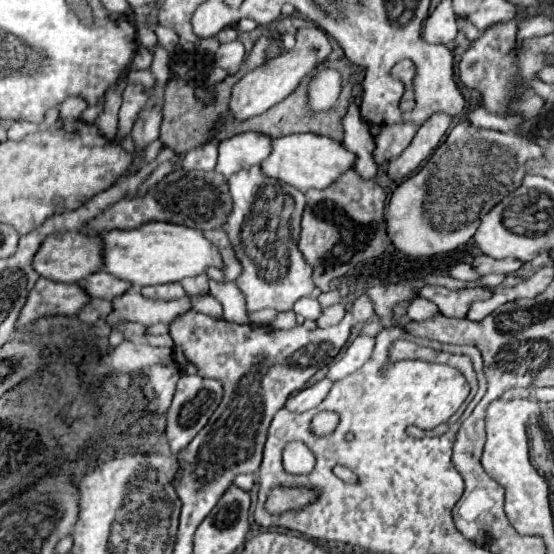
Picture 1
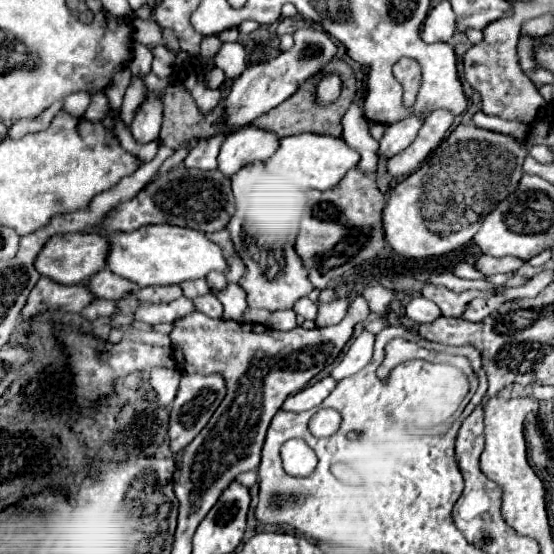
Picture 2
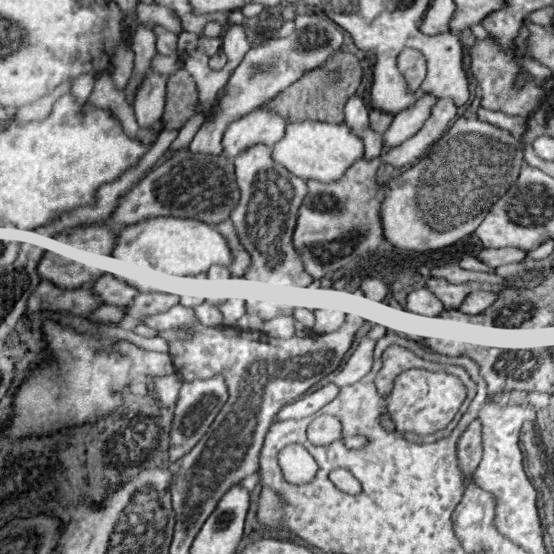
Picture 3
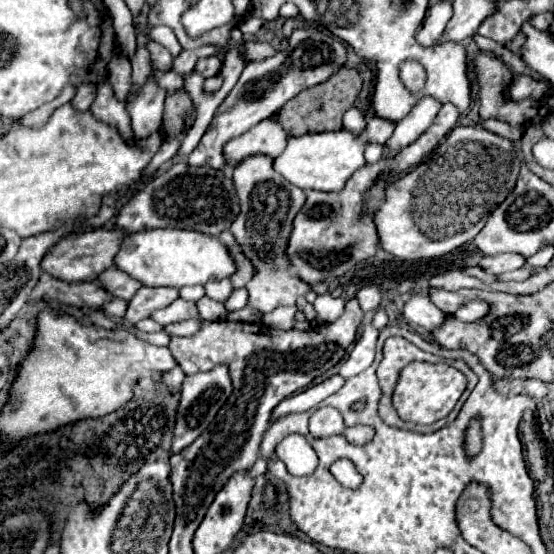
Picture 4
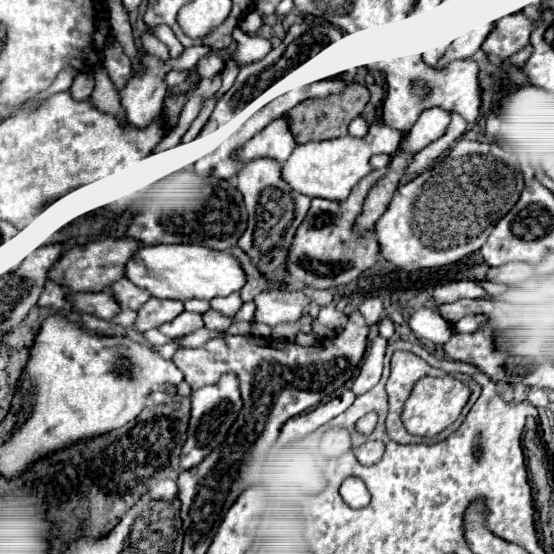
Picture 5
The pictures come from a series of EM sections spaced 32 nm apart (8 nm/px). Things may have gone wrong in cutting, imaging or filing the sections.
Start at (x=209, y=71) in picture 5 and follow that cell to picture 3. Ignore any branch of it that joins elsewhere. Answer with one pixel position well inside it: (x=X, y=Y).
(x=209, y=46)

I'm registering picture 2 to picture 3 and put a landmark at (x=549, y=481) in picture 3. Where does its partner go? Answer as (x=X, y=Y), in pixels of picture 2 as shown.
(x=551, y=471)

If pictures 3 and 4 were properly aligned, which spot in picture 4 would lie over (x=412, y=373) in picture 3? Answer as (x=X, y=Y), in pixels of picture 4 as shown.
(x=413, y=364)

